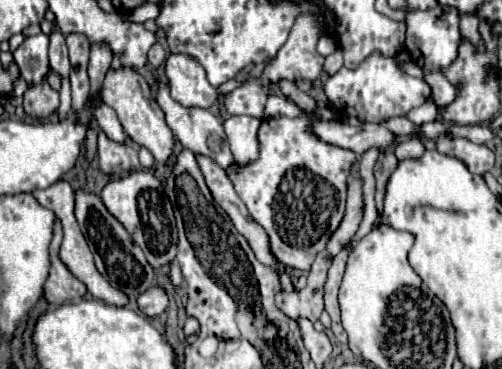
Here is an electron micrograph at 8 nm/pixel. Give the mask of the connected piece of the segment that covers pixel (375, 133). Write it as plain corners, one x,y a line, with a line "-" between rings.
314,120
310,128
322,142
352,150
356,156
362,156
372,146
384,150
394,142
394,134
388,132
382,124
362,124
354,128
338,120

